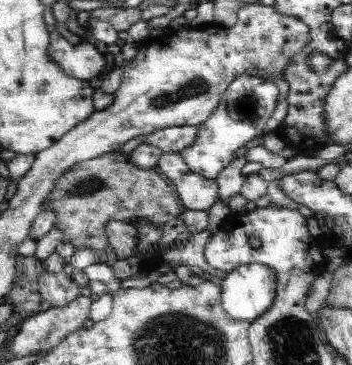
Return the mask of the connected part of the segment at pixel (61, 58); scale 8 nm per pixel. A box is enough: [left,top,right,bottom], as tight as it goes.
[47,27,105,81]

